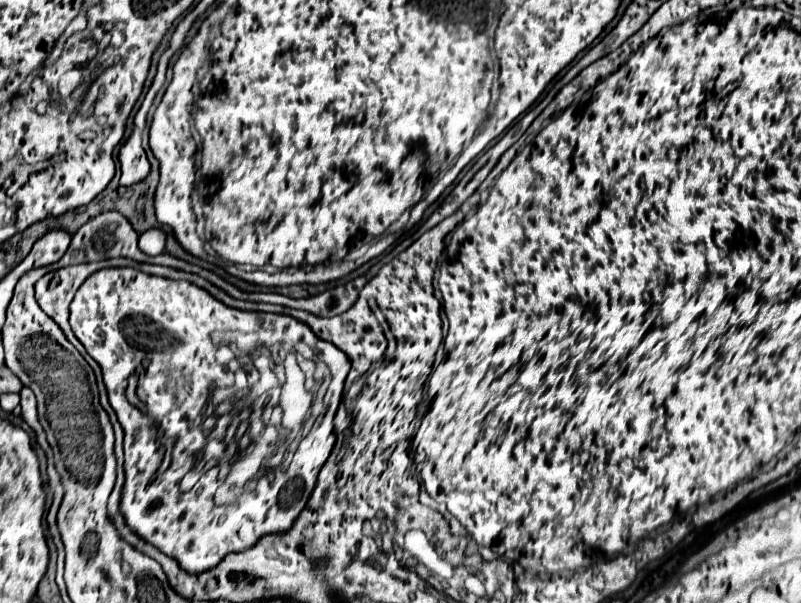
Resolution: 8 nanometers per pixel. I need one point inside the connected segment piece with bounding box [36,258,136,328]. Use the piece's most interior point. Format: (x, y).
(54, 291)

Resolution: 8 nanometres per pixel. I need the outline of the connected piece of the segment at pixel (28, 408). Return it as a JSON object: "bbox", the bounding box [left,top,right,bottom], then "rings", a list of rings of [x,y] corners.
{"bbox":[20,388,50,456],"rings":[[[22,388],[22,390],[20,390],[20,396],[22,396],[22,400],[20,400],[22,418],[24,418],[24,420],[28,422],[28,426],[34,430],[36,442],[40,444],[40,448],[46,452],[46,456],[50,456],[50,446],[48,446],[48,442],[46,442],[46,434],[44,434],[40,422],[38,422],[38,414],[36,414],[36,398],[34,398],[32,390],[28,390],[28,388]]]}

